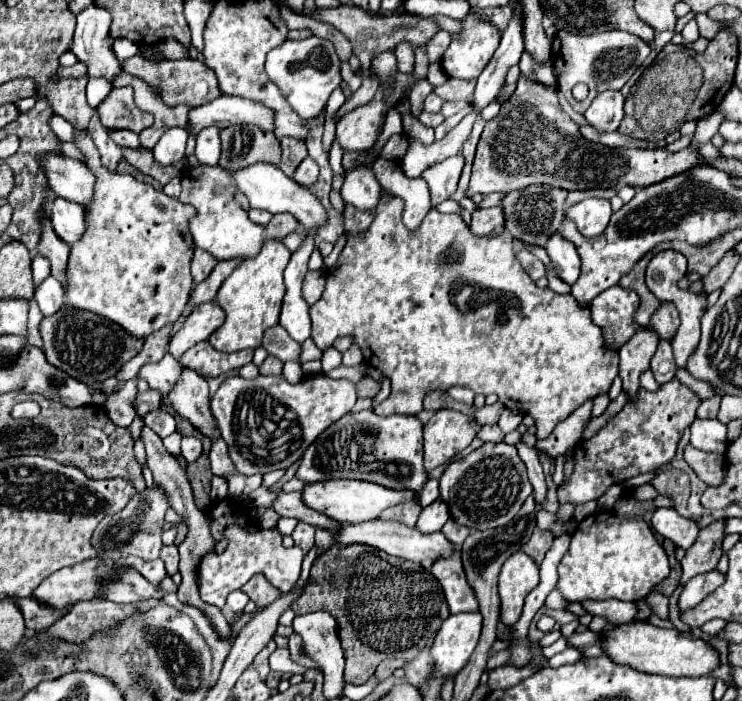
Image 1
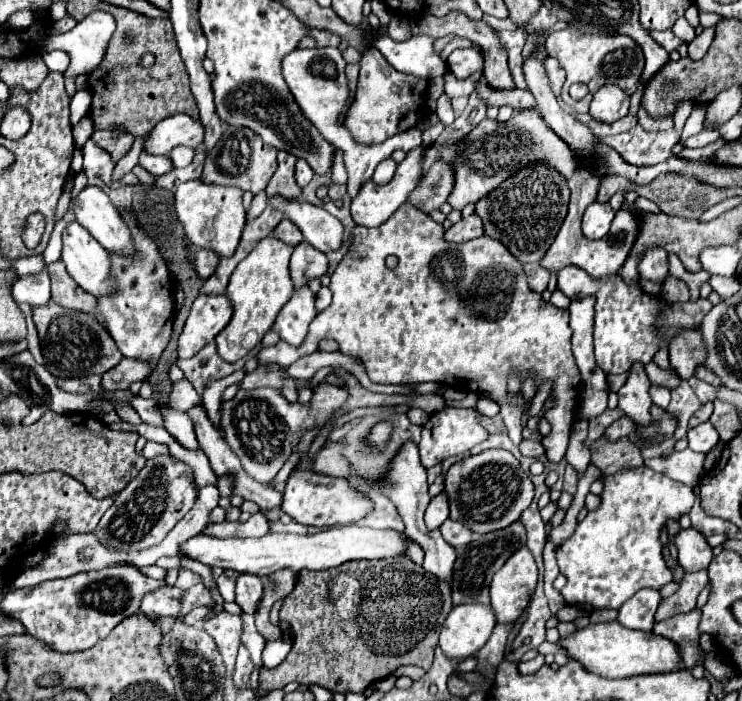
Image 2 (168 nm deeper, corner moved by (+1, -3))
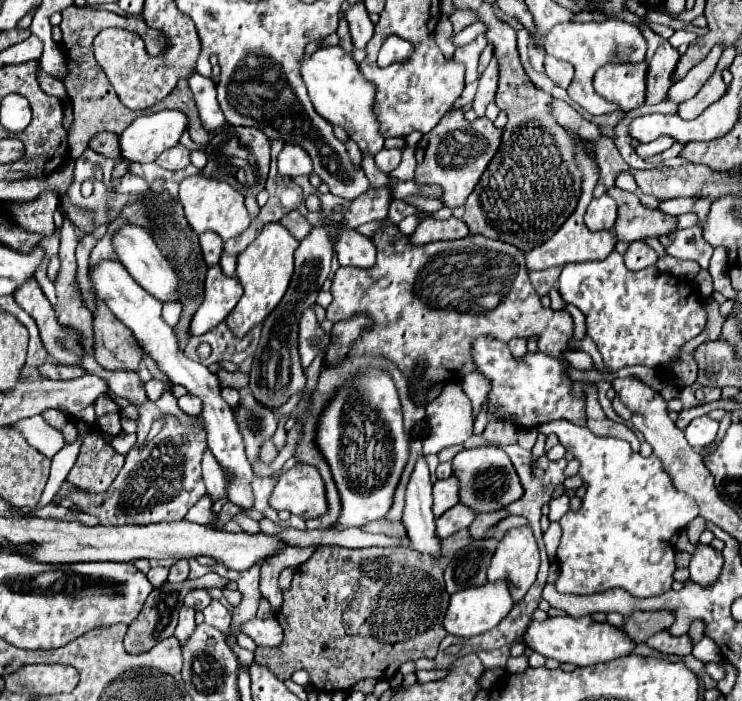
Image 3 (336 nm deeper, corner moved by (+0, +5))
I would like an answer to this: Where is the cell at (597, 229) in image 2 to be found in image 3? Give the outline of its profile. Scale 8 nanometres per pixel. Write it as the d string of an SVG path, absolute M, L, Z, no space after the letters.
M609 195L593 199L585 213L585 225L591 231L611 231L615 219L617 219L617 203Z

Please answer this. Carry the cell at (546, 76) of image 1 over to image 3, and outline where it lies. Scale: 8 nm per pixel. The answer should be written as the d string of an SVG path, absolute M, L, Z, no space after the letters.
M553 57L545 59L545 73L563 89L567 89L569 83L573 81L573 67L569 63L557 61Z

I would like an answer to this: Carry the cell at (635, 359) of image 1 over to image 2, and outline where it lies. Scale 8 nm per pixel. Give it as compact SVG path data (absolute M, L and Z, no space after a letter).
M640 363L640 365L632 365L632 369L628 371L626 383L618 391L618 397L620 397L618 409L622 409L638 425L650 425L652 421L650 419L652 399L648 395L648 387L650 387L650 381L646 377L644 363Z

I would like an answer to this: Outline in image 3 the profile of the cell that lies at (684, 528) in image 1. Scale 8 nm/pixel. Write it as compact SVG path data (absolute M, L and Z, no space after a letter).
M697 545L697 551L693 553L693 559L689 565L691 581L703 587L713 585L721 575L721 565L723 565L721 551L711 549L709 545Z

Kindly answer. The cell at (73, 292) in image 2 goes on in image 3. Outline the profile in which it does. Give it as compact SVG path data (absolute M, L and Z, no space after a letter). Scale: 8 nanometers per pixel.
M97 303L97 315L93 319L95 327L95 359L105 369L137 371L141 363L141 351L133 333L113 317L105 303Z

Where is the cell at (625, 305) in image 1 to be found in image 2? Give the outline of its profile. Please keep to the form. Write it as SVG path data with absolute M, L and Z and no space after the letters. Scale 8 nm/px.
M568 265L558 271L558 289L570 299L596 295L594 353L596 353L596 363L604 373L608 375L626 373L634 361L642 361L642 363L652 361L660 343L654 331L656 315L658 315L658 297L644 293L636 285L626 285L620 275L602 277L596 281L582 269L576 269L574 265Z

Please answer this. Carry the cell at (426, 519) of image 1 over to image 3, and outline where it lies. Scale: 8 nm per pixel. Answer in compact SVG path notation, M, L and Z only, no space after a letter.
M455 475L433 485L433 515L441 517L447 509L459 503L459 481Z

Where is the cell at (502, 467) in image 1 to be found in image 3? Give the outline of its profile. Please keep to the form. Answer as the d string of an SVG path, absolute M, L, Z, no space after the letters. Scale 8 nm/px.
M475 447L463 449L453 457L453 475L461 481L461 503L471 507L475 513L493 513L523 495L519 477L513 471L513 465L507 453L501 447Z

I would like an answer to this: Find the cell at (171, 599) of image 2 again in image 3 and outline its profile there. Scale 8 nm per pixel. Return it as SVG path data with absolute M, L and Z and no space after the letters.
M207 589L191 591L191 593L187 593L187 597L185 597L185 605L193 607L193 609L197 609L197 611L203 611L203 609L211 603L211 599L213 599L213 597L209 595Z

